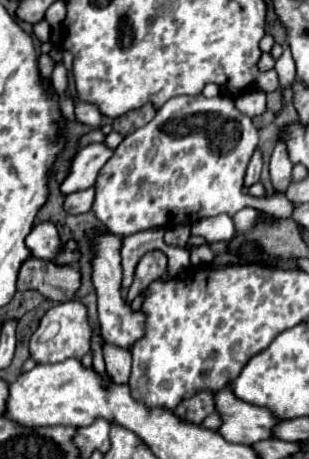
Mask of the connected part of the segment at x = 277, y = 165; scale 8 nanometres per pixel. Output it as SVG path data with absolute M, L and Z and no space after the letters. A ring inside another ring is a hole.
M279 143L271 157L271 181L275 191L285 191L289 187L291 169L293 169L293 163L287 159L287 149L283 143Z

